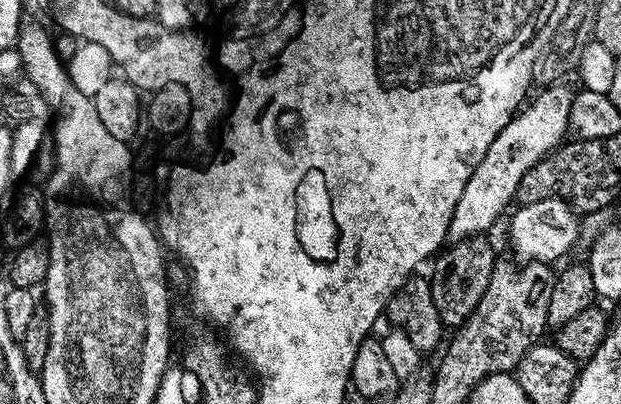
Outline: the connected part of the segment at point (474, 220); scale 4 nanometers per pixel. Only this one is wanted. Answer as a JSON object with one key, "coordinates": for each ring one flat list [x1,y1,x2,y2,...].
{"coordinates":[[553,85,550,89,543,90,537,98,534,96,507,123,507,127,499,131,495,143,487,147,487,155,483,155,471,179,467,179,463,195,459,195,459,203,449,224,449,237,454,242,488,234,488,229,496,223,497,216,508,207,509,200,512,202,516,198,523,175,527,175,534,163,542,161,566,140,565,132,568,134,571,129,569,116,574,96,574,90,569,90,567,86]]}

